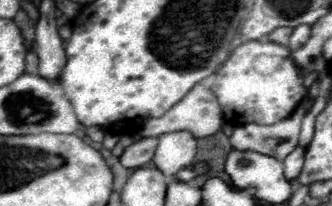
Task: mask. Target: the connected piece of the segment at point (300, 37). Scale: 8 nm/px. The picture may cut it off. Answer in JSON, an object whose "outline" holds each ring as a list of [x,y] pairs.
{"outline":[[[302,24],[302,26],[298,26],[298,28],[292,32],[288,48],[290,48],[290,50],[300,48],[300,46],[304,46],[304,44],[306,44],[306,40],[308,40],[308,38],[310,38],[310,26]]]}

